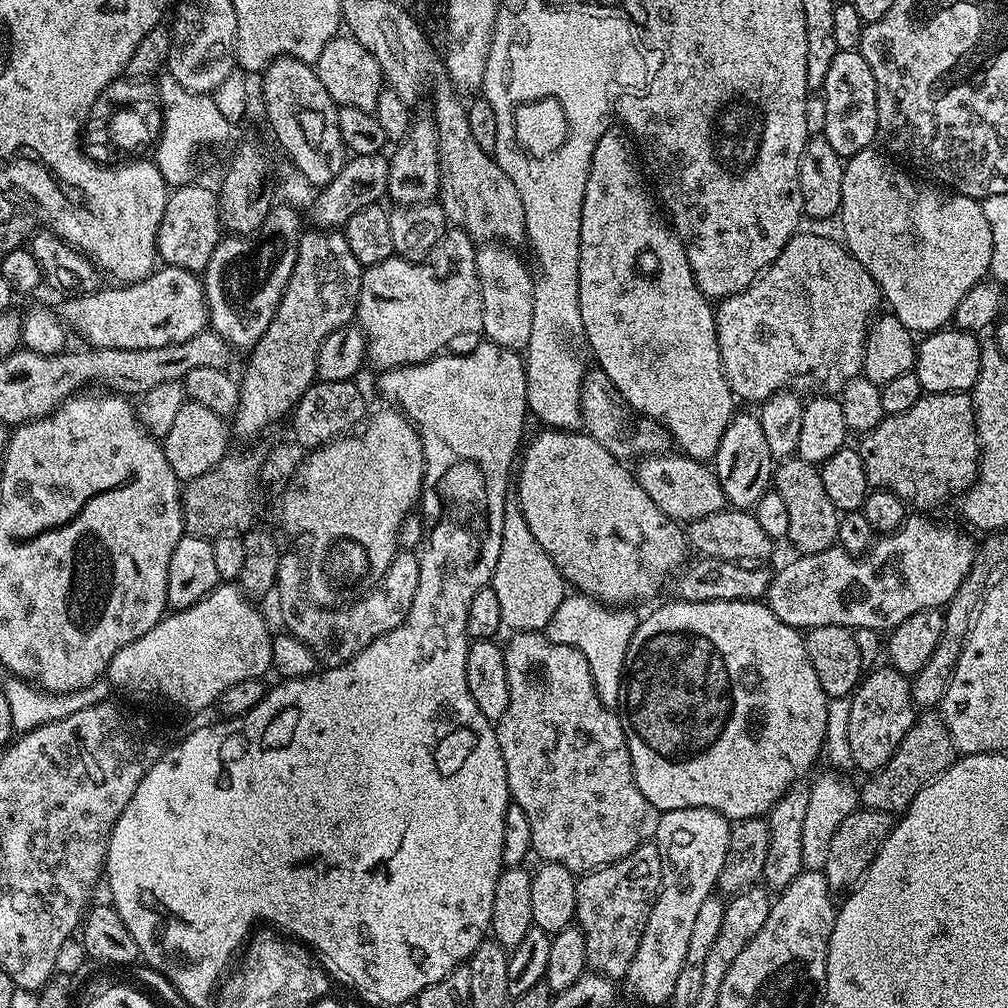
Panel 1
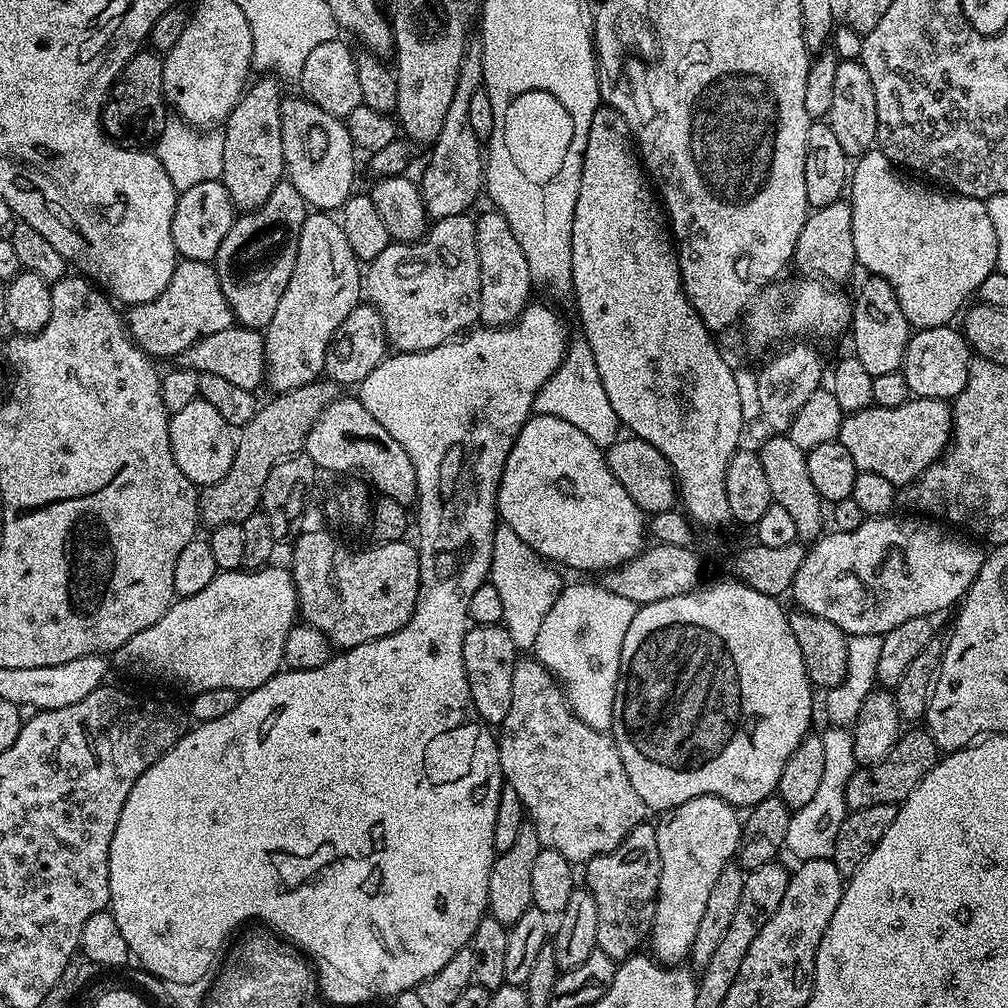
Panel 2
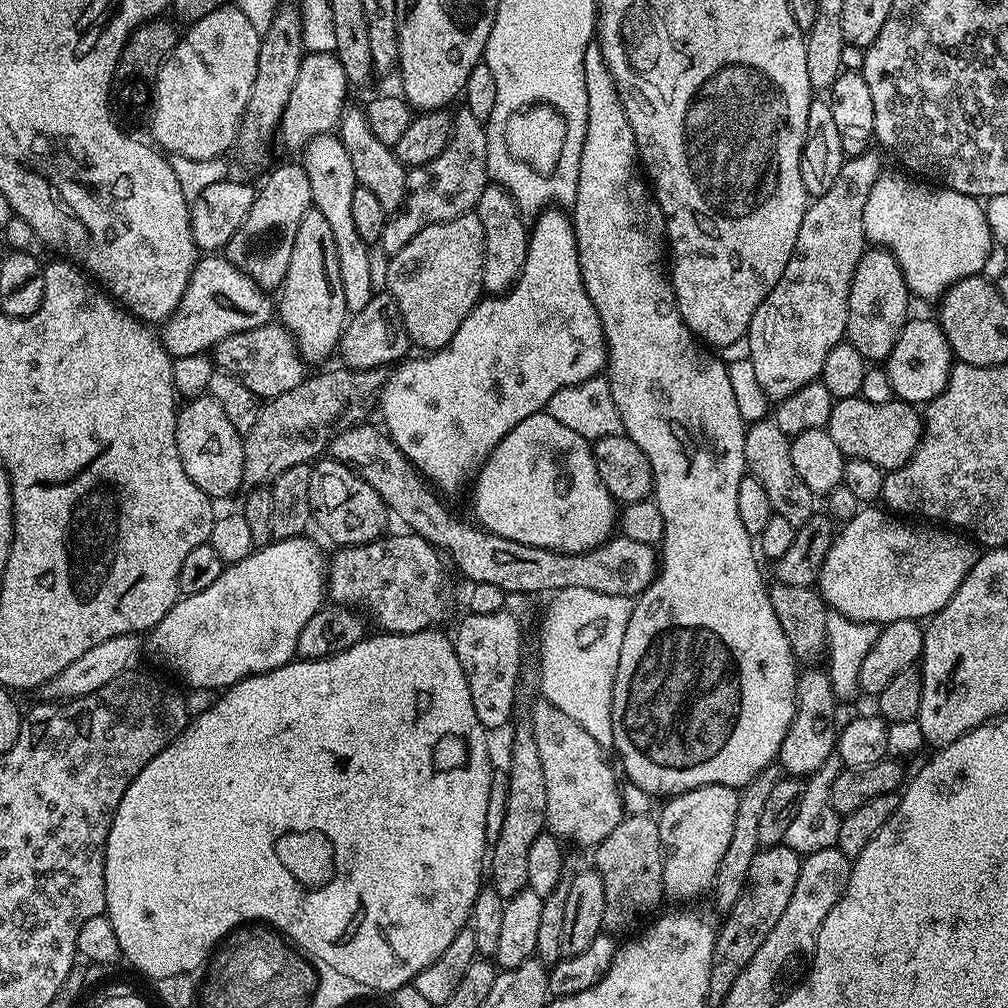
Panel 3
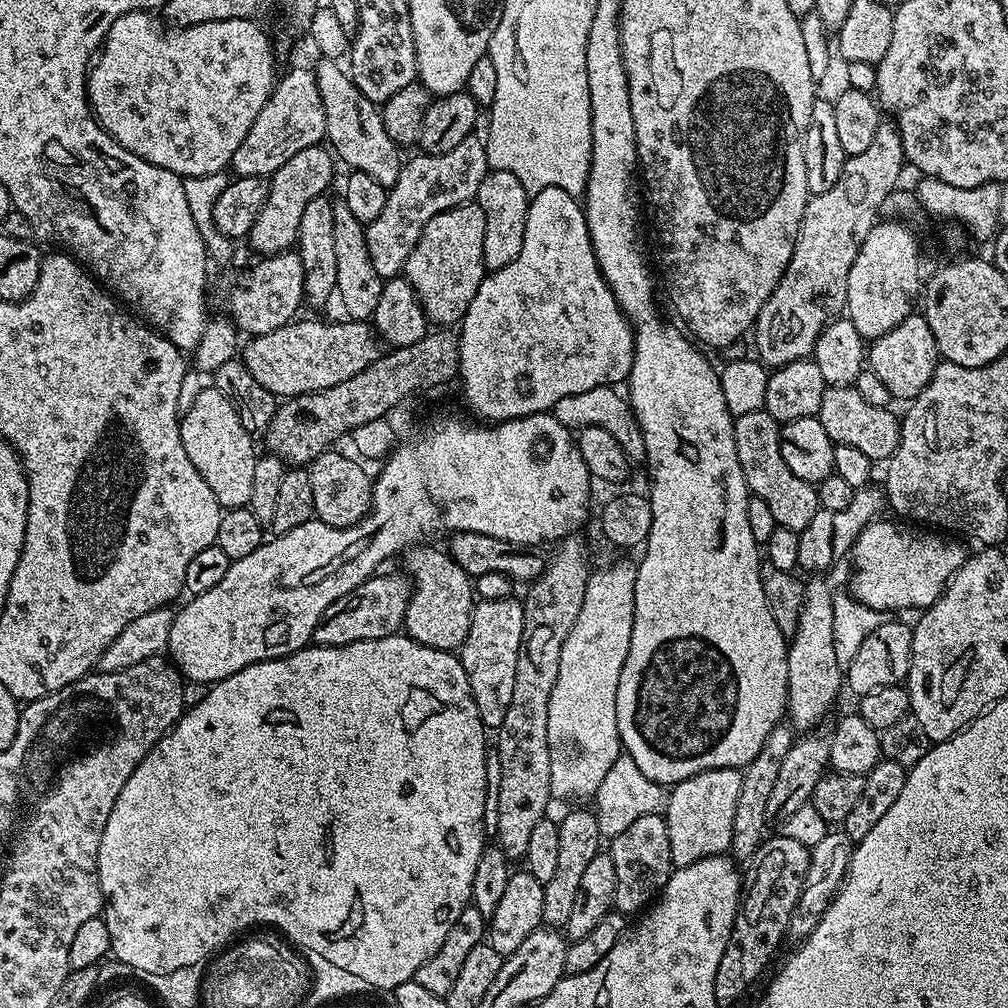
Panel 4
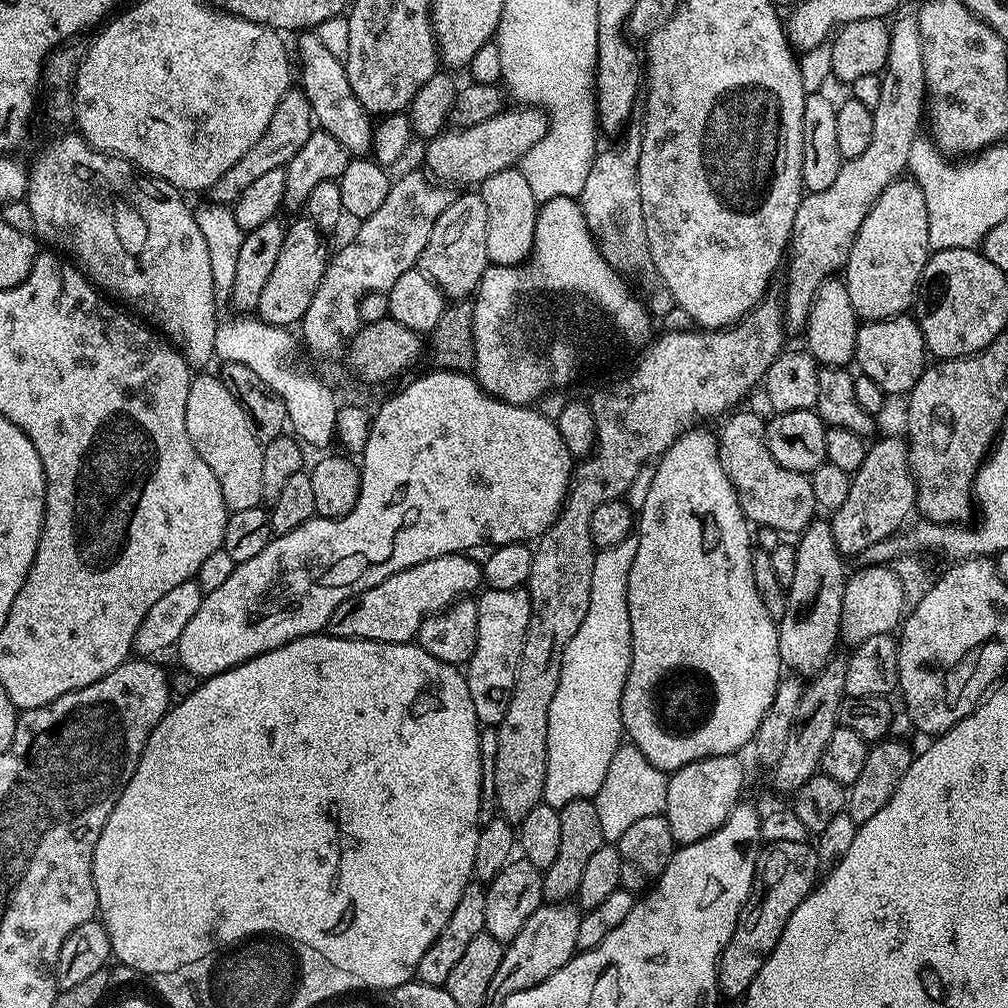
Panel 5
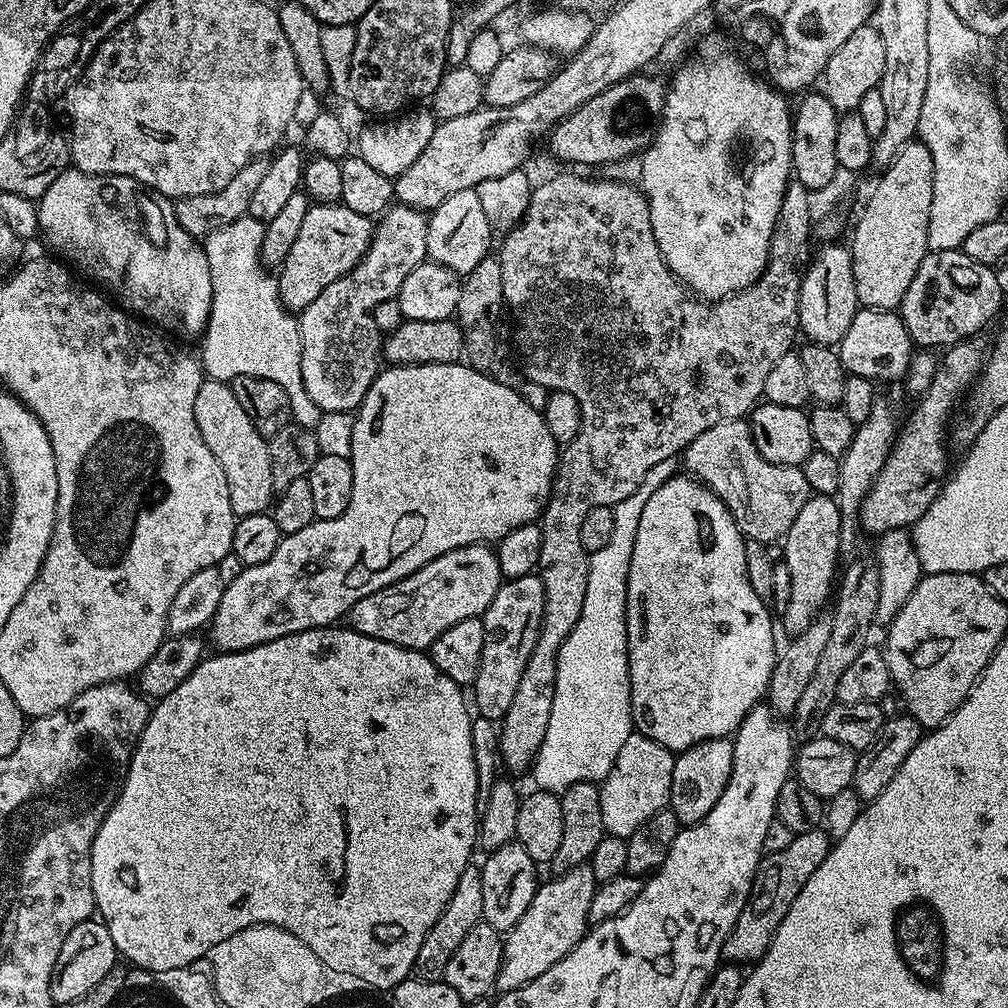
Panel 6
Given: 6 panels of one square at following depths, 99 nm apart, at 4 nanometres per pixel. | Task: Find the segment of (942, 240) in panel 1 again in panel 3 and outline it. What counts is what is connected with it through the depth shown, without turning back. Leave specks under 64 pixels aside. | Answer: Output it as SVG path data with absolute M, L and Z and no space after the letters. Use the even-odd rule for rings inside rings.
M881 174L874 182L870 196L866 198L866 210L862 210L864 238L869 245L892 253L913 297L921 296L924 300L936 302L958 281L979 276L985 271L988 255L992 252L992 244L994 245L994 237L988 225L985 205L977 197L958 194L949 188L933 186L928 182L917 182L907 175L904 176Z

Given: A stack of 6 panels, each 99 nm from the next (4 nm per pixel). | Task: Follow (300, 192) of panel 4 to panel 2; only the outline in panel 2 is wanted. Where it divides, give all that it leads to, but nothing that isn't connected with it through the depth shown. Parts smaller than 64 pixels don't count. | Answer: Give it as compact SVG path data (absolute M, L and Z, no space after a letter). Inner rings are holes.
M282 182L274 186L274 194L252 212L237 215L232 221L218 254L214 267L222 294L232 307L235 323L242 328L263 330L267 328L286 285L294 274L294 262L298 258L298 238L302 234L302 222L310 211L302 194L294 186Z

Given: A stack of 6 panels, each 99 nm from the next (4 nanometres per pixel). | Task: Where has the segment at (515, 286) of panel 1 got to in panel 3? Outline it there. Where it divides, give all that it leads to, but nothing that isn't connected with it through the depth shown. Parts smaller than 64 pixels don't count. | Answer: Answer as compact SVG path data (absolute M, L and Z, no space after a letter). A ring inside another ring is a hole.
M495 182L489 183L482 190L482 198L478 198L474 211L478 222L482 222L484 235L483 291L488 294L503 294L516 283L520 276L520 267L526 262L529 225L524 225L525 217L512 195Z

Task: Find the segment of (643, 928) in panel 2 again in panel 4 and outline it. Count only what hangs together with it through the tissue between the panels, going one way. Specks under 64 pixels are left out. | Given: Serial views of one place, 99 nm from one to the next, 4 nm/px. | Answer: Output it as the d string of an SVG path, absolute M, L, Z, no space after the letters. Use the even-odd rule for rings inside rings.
M660 812L637 818L622 834L610 840L610 855L614 862L614 908L625 914L640 914L663 892L672 876L674 865L670 854L668 821Z

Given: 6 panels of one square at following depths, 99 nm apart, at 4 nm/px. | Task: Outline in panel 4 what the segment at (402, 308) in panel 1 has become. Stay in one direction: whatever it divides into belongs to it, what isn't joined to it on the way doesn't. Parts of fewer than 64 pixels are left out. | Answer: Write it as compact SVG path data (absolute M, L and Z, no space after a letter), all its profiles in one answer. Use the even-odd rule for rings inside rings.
M469 202L430 218L414 250L410 250L402 275L414 286L433 325L459 325L470 302L474 302L474 294L478 294L478 286L486 275L482 238L486 238L486 214L482 214L476 203Z

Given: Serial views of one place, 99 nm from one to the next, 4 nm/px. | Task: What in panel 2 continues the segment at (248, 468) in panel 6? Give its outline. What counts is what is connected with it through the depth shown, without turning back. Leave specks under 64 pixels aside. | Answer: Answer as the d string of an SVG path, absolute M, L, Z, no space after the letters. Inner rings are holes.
M197 398L182 406L182 410L171 413L168 429L174 462L178 462L178 470L182 470L192 484L207 486L226 478L236 457L238 440L226 418L222 418L222 414L218 414L210 402Z

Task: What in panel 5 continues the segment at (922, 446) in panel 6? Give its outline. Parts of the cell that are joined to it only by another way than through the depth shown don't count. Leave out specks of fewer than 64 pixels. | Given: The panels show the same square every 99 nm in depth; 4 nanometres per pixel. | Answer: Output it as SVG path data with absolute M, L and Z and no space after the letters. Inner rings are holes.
M901 437L869 443L866 462L851 478L846 502L830 516L836 548L845 558L859 557L870 546L897 535L905 527L904 519L916 508L916 479L908 465L908 445Z

